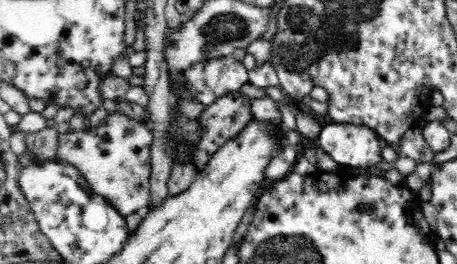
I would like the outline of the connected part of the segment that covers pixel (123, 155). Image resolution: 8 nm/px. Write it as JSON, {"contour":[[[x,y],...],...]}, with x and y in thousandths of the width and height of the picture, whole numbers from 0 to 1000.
{"contour":[[[245,420],[241,428],[219,428],[206,455],[199,458],[197,470],[199,489],[175,489],[175,496],[153,492],[147,504],[136,504],[127,519],[127,549],[123,557],[123,587],[116,602],[118,610],[147,610],[147,617],[155,617],[158,633],[168,633],[173,655],[179,659],[184,678],[190,678],[193,705],[201,708],[201,723],[208,723],[210,735],[219,739],[219,746],[234,754],[236,769],[265,814],[276,822],[284,814],[284,807],[293,807],[302,799],[302,792],[311,792],[311,784],[319,784],[330,765],[330,727],[328,727],[328,693],[326,670],[330,659],[330,549],[333,549],[333,504],[328,489],[326,466],[319,458],[300,458],[289,443],[271,436],[267,424]]]}

